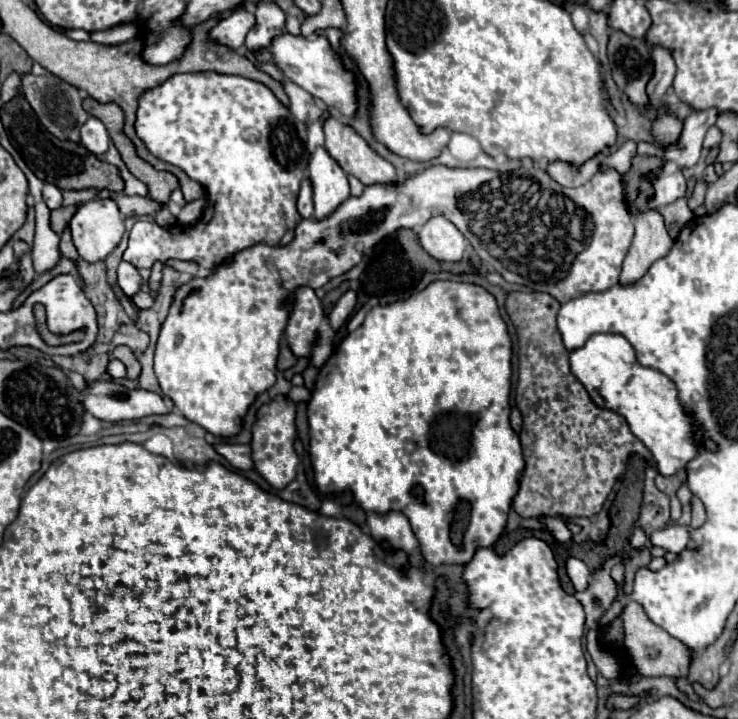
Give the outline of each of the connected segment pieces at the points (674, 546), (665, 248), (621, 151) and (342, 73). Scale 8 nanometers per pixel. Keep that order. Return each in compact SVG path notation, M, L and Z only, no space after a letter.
M673 524L669 528L663 528L663 530L655 530L649 540L653 546L661 546L665 548L667 552L683 552L685 550L685 544L689 544L689 532L691 528L689 526L681 526L681 524Z
M641 210L635 212L635 236L629 248L629 254L623 262L623 272L619 284L635 284L645 276L653 262L667 256L673 248L673 240L669 238L663 218L657 210Z
M627 140L623 142L615 152L605 154L605 160L601 160L599 170L605 168L613 168L619 174L625 174L631 168L631 160L637 156L637 142L635 140Z
M281 34L273 40L271 44L271 54L273 62L281 68L285 78L307 90L313 98L325 102L331 108L337 108L343 116L349 120L355 120L359 100L357 100L357 78L351 70L347 70L337 56L337 52L331 48L329 40L325 36L317 36L313 40L307 40L303 36L291 36L291 34Z

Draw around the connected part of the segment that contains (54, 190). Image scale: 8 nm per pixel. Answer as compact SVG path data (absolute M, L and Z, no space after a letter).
M45 184L45 188L43 188L43 200L45 200L45 204L47 204L49 210L61 208L61 204L63 204L61 190L55 184Z

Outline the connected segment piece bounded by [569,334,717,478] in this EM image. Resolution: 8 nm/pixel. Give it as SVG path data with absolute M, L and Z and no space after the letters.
M593 334L585 346L569 354L569 360L573 374L587 388L591 400L599 408L621 414L631 432L651 450L661 476L675 476L685 470L685 464L689 464L697 452L703 452L705 448L713 452L713 448L717 448L713 440L705 440L695 414L677 400L675 384L665 374L637 364L633 346L623 336Z

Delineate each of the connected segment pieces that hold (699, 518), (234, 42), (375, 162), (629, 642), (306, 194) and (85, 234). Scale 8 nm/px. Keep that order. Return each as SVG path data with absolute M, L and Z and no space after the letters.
M693 498L693 520L691 520L691 526L701 526L701 524L705 524L705 508L703 508L699 498Z
M241 8L241 10L235 10L229 18L221 20L209 32L209 36L211 36L211 40L215 40L219 44L225 44L225 46L237 50L239 46L243 46L245 36L253 28L253 24L255 24L255 16L251 12L247 12L245 8Z
M329 116L323 122L323 130L325 130L325 150L329 152L329 156L347 172L353 174L355 178L359 178L365 186L369 184L379 184L379 182L395 182L397 180L397 172L393 168L391 162L387 162L385 158L381 158L377 152L373 152L373 148L349 126L343 124L339 118Z
M633 602L633 608L623 608L623 622L625 622L625 648L631 654L631 660L641 676L673 676L673 678L685 678L689 674L689 664L693 662L693 656L689 656L689 648L681 644L681 640L669 636L663 628L657 628L645 616L645 610L641 604Z
M305 178L301 182L301 192L299 192L299 200L297 200L297 210L303 218L311 218L313 216L313 200L311 200L311 184Z
M89 200L77 206L69 222L73 244L83 260L99 262L119 244L125 226L125 216L113 200Z

